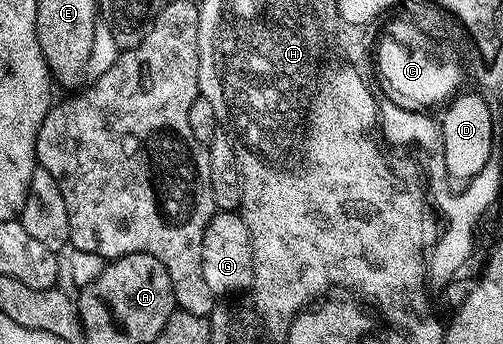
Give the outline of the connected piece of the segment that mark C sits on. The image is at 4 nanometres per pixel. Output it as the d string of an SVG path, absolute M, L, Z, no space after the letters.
M390 23L381 28L377 38L380 91L404 110L429 112L437 103L445 104L459 94L460 77L464 73L463 60L457 59L448 48L436 43L410 23Z

